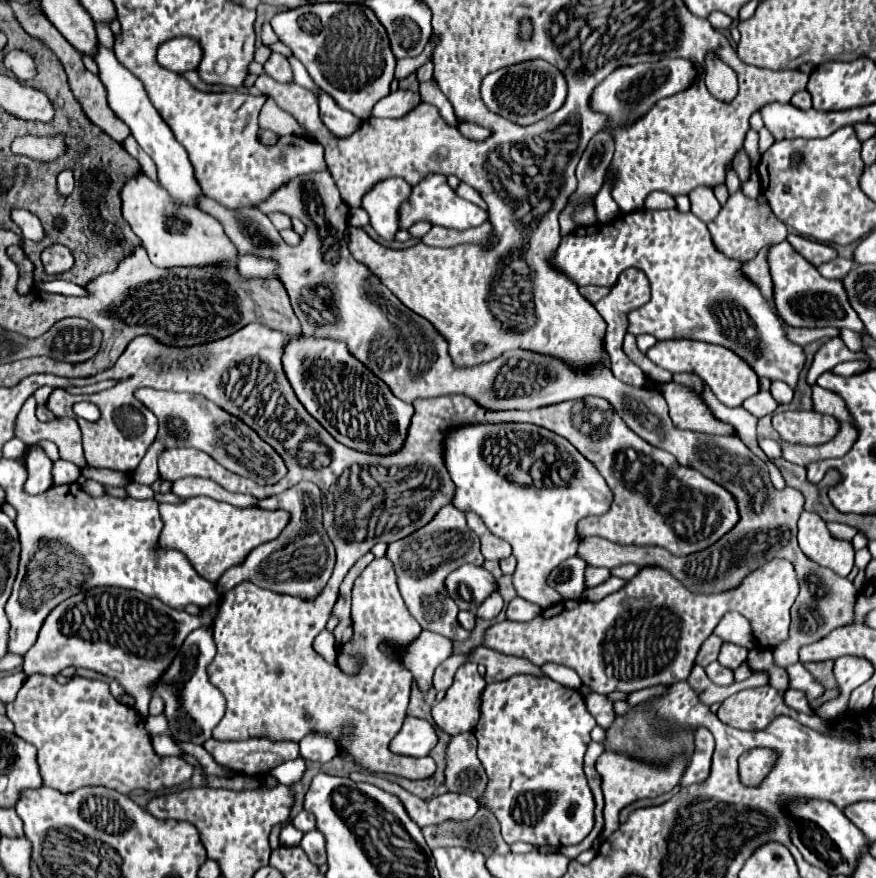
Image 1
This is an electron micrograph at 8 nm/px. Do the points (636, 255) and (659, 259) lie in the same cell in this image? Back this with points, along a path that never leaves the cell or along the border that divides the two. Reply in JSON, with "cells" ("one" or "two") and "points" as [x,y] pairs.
{"cells":"one","points":[[651,249]]}

